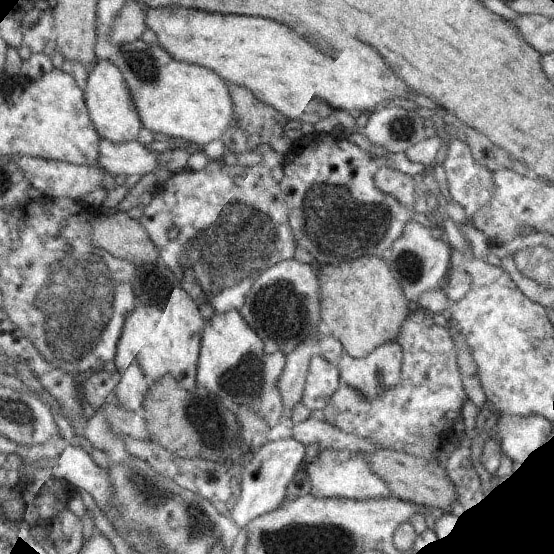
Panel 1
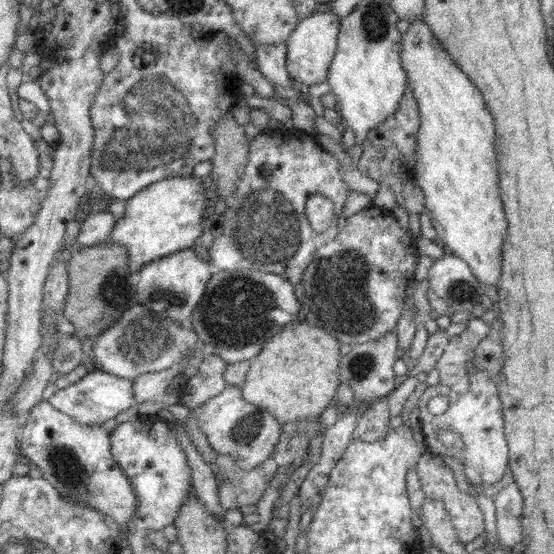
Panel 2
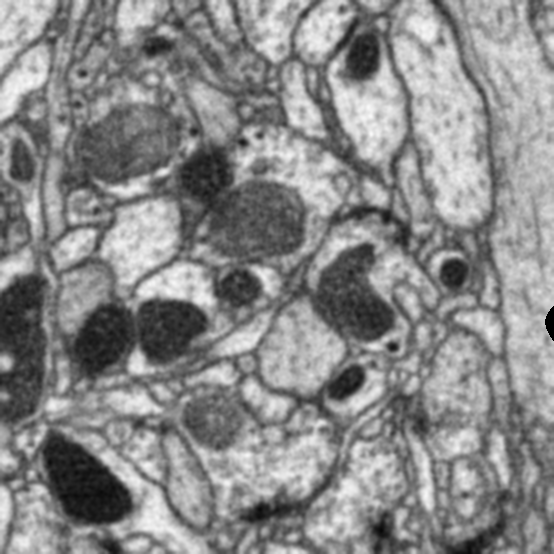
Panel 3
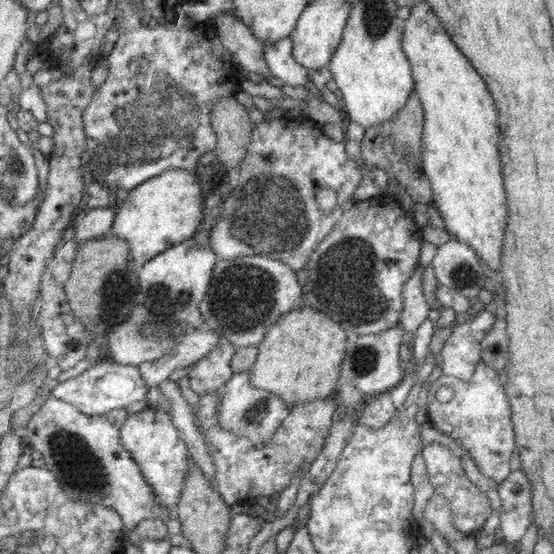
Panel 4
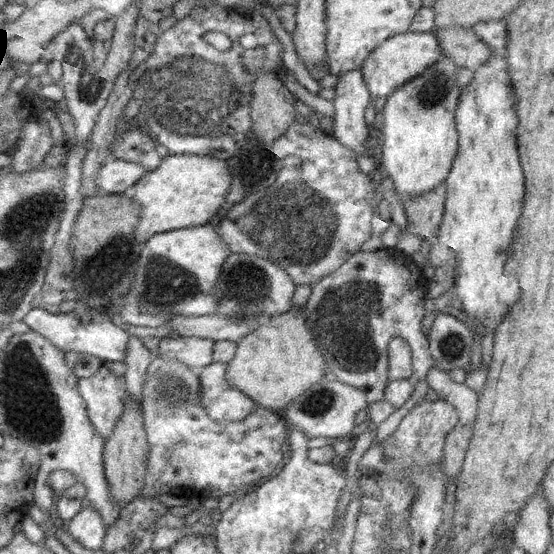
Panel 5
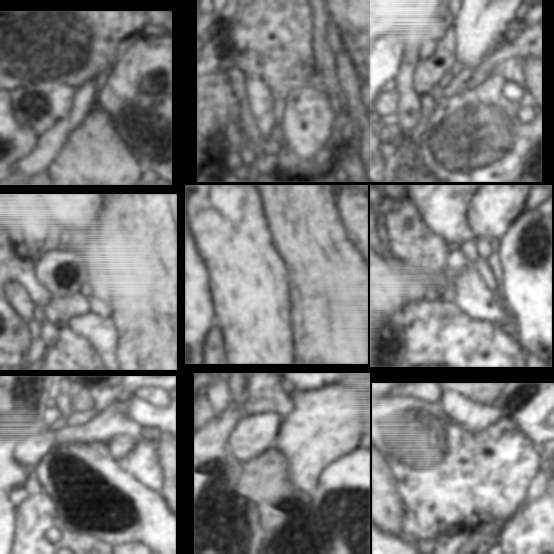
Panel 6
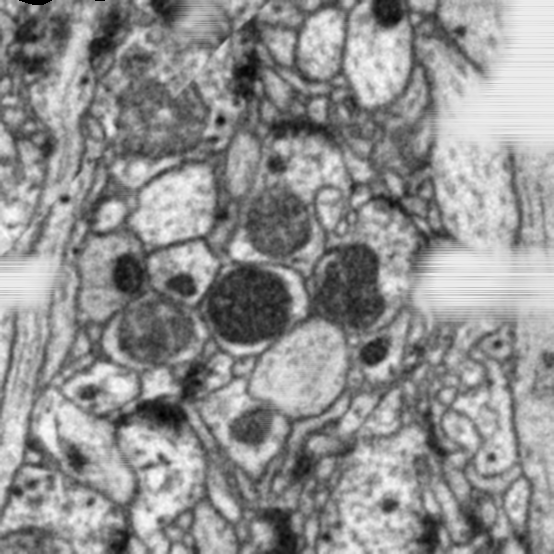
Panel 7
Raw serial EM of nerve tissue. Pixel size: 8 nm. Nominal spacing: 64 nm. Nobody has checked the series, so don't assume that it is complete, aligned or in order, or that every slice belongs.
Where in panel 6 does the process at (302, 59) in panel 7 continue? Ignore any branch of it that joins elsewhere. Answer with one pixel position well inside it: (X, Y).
(501, 199)

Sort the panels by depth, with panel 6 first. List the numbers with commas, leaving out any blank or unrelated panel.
6, 3, 5, 1, 4, 2, 7

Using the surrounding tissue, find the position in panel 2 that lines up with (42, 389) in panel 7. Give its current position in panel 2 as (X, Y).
(31, 398)

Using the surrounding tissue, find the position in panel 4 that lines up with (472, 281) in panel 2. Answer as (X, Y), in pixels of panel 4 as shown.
(476, 270)

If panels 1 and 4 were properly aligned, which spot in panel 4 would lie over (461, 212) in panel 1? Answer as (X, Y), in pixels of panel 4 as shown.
(435, 369)

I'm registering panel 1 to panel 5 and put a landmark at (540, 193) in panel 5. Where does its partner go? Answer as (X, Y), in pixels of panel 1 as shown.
(278, 5)

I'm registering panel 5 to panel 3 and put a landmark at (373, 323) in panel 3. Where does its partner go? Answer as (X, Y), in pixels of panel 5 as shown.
(359, 359)

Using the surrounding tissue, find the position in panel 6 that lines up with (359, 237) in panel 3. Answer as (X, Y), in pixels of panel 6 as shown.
(151, 59)

